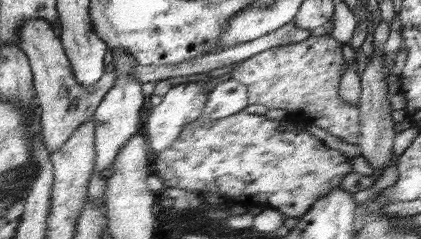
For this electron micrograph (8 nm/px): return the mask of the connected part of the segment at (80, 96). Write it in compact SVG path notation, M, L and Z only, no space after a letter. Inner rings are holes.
M29 19L25 22L20 28L19 42L18 48L28 56L35 76L35 102L39 107L37 118L40 135L50 150L57 151L72 138L76 128L93 119L96 108L109 89L115 86L119 76L114 71L106 72L95 86L82 85L72 72L72 63L68 60L58 30L43 19Z

